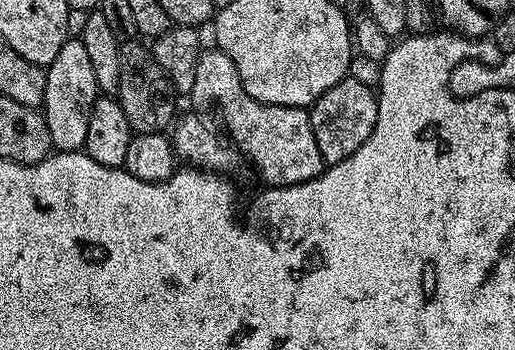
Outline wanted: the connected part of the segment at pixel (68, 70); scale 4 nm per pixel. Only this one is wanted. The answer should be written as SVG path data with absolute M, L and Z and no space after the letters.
M80 38L66 39L63 49L45 68L45 102L43 114L47 121L47 133L51 133L51 141L57 151L80 151L87 141L87 121L91 121L91 109L99 98L95 69L91 69L91 60L87 58L87 49L83 49Z

